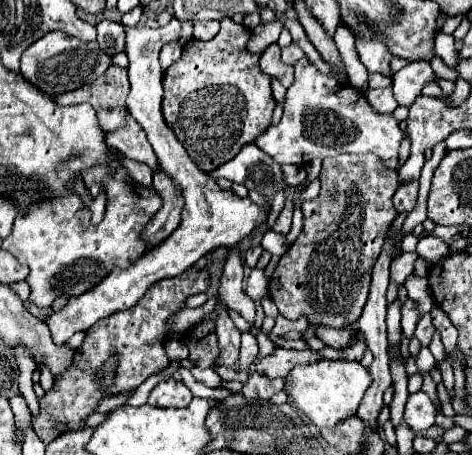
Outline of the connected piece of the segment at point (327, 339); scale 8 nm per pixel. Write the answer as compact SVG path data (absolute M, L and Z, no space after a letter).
M316 325L314 327L314 333L318 339L322 339L328 347L334 347L334 349L344 349L352 337L352 333L356 331L354 325L348 325L344 329L328 329L324 325Z

